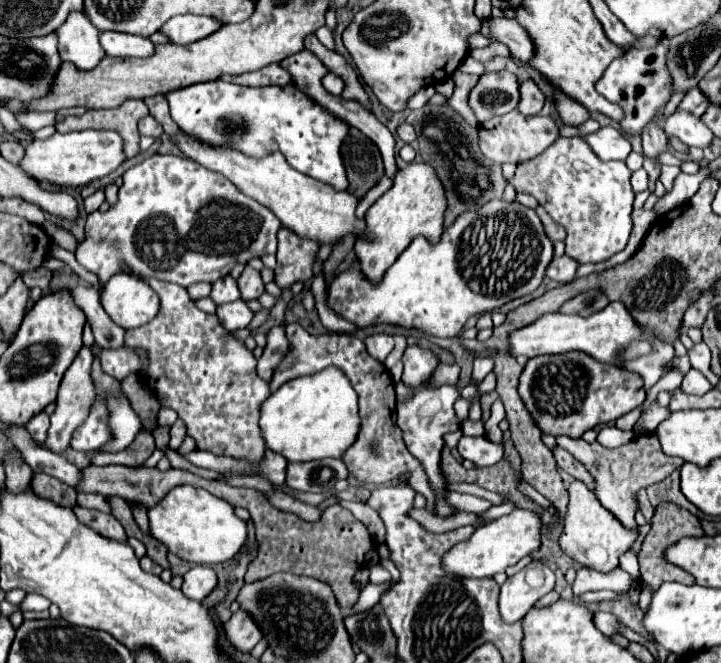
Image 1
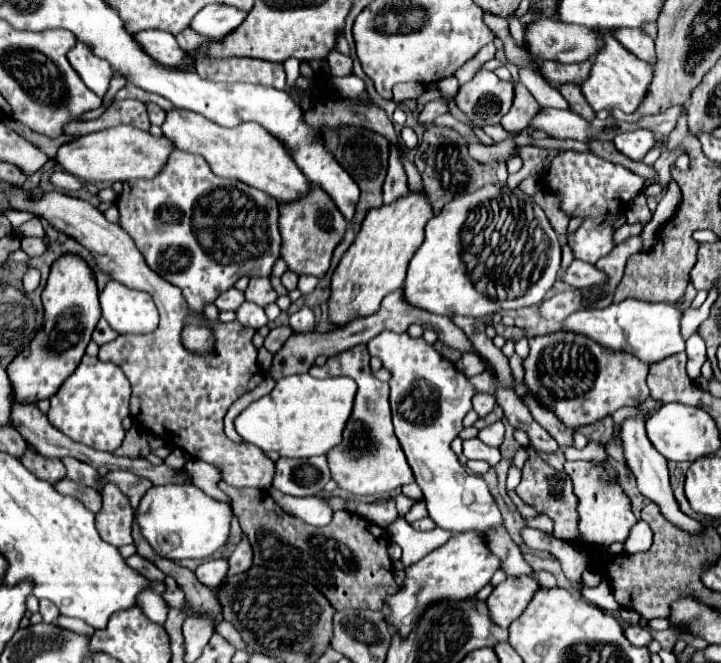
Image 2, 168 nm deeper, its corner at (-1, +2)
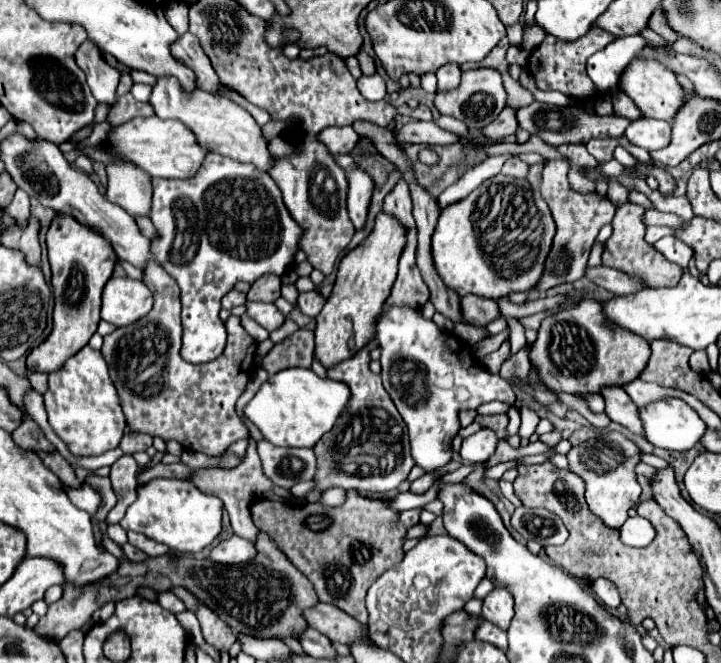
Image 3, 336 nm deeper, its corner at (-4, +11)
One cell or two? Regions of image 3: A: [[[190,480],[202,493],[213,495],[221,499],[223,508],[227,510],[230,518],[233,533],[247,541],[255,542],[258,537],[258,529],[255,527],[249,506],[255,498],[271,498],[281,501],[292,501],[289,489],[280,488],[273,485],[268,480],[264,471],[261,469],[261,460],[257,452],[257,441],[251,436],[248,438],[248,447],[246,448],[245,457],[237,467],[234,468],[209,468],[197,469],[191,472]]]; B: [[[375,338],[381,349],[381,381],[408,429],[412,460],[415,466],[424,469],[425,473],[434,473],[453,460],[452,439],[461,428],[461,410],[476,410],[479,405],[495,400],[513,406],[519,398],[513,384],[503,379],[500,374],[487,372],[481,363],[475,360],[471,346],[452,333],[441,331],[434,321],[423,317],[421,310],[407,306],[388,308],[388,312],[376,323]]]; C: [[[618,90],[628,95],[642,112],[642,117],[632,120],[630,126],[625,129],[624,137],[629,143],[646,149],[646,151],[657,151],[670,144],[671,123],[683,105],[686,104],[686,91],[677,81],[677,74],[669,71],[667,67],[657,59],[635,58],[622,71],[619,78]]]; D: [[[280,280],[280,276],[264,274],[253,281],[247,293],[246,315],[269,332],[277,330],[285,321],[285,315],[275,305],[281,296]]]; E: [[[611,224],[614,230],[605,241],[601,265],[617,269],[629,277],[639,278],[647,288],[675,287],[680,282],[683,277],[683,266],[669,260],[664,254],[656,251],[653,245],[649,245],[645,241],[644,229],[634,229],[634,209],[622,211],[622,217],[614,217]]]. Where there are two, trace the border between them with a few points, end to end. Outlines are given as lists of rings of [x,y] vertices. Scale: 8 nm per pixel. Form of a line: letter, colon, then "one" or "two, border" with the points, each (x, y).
A: one
B: one
C: two, border (642, 117), (660, 118), (670, 124)
D: two, border (247, 301), (261, 301), (274, 302)
E: one

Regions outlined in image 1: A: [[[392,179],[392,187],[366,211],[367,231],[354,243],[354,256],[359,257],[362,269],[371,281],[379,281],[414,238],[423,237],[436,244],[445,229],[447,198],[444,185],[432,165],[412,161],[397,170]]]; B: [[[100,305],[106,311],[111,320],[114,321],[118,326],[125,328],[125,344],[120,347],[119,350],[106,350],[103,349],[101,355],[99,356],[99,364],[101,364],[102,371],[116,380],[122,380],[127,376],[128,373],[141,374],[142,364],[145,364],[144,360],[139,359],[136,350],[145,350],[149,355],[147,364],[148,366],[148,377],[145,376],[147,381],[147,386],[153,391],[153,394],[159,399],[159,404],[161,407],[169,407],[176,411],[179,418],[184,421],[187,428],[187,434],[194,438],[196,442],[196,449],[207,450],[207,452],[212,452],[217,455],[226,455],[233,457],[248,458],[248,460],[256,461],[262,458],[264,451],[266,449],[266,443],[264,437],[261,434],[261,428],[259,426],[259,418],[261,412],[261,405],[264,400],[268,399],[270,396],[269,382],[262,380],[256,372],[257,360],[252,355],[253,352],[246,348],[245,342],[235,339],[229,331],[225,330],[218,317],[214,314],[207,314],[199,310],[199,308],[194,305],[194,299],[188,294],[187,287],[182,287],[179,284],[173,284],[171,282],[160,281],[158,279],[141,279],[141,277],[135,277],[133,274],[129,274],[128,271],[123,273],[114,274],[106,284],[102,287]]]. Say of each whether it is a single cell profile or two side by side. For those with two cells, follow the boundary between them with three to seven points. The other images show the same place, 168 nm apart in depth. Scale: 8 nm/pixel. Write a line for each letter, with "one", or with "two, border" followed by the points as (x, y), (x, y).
A: one
B: two, border (145, 279), (158, 297), (158, 310), (148, 322), (125, 329)

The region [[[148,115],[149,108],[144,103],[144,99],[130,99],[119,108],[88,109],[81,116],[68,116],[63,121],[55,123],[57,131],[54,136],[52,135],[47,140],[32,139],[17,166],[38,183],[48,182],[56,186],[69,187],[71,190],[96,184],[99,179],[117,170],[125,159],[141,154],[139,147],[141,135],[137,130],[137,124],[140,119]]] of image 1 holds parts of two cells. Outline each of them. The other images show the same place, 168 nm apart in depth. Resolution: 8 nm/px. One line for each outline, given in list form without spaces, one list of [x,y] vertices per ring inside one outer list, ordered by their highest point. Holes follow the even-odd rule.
[[[130,99],[119,108],[88,109],[81,116],[68,116],[55,123],[59,133],[66,134],[82,130],[108,130],[121,136],[125,159],[140,153],[140,133],[137,130],[139,120],[149,115],[144,99]]]
[[[89,129],[66,134],[56,131],[54,136],[47,140],[32,139],[17,166],[38,183],[48,182],[72,190],[96,184],[99,179],[117,170],[124,161],[120,135],[114,131]]]

